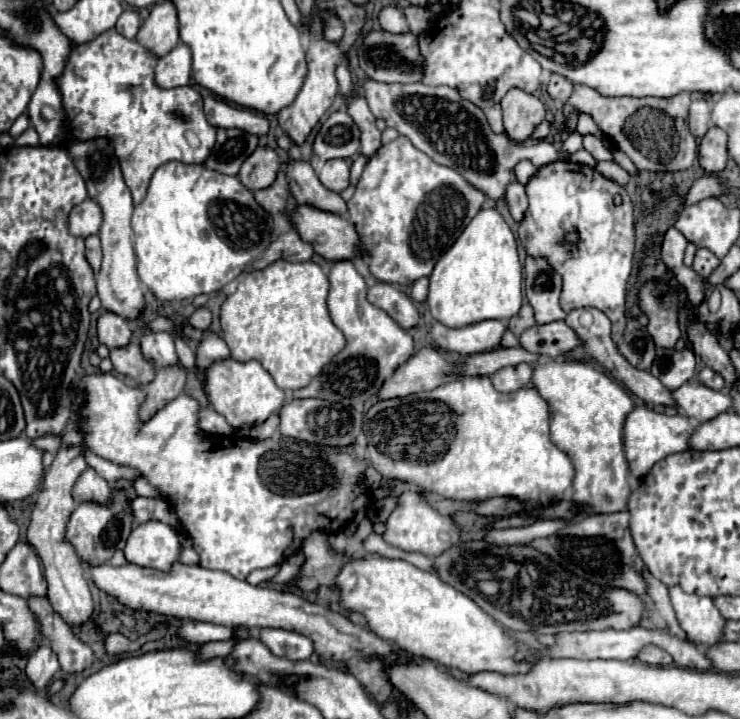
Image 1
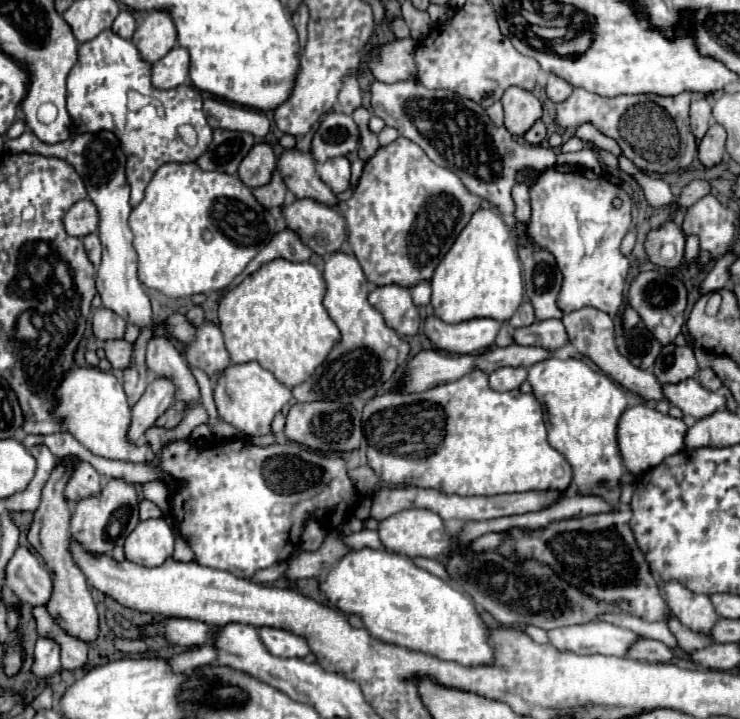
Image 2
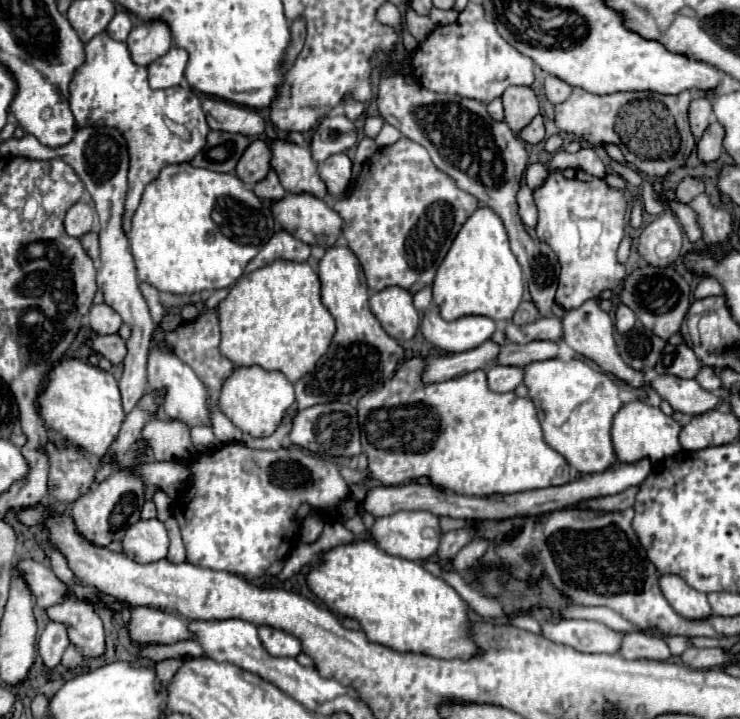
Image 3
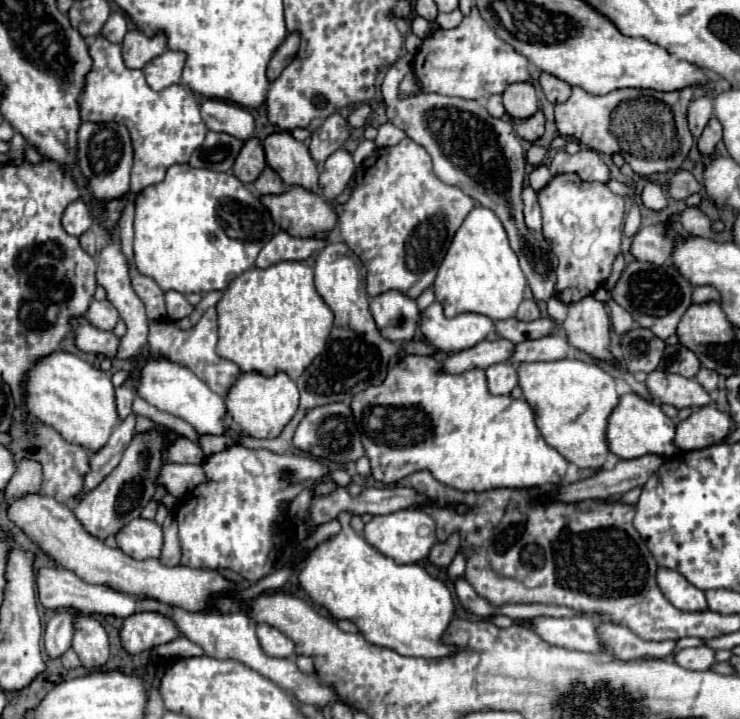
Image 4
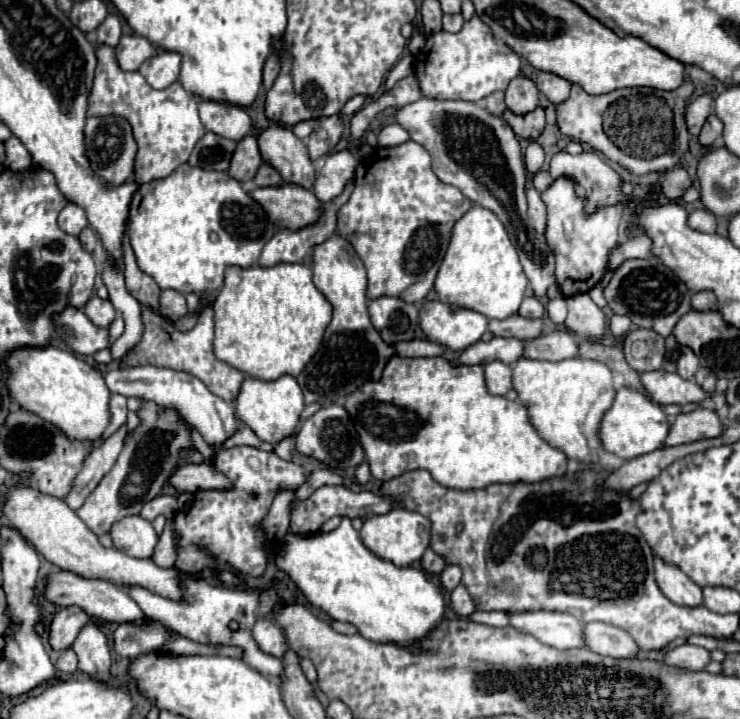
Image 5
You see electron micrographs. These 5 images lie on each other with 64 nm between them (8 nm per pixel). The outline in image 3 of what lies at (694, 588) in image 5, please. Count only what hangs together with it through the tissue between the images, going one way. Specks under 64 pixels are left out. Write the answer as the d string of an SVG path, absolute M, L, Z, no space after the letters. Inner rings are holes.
M676 574L660 576L660 590L664 590L664 598L670 606L686 618L708 618L712 614L706 594L690 588L686 580Z

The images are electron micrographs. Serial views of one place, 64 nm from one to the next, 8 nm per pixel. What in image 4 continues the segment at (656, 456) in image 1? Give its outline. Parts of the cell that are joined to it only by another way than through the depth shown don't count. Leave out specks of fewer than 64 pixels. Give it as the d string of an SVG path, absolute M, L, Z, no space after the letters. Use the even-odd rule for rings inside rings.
M636 394L620 396L616 408L612 410L612 414L608 418L608 426L606 426L608 450L624 460L640 458L646 454L672 456L676 452L676 446L672 442L674 434L676 434L676 424L660 410L660 406L656 406Z

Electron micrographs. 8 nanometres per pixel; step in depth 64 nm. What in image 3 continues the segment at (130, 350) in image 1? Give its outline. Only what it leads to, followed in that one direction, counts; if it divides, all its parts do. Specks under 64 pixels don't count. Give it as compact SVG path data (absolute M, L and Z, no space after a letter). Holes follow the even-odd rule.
M94 334L92 338L84 340L84 344L94 352L102 354L104 358L108 358L112 364L120 364L126 356L126 342L118 334L106 334L106 336Z

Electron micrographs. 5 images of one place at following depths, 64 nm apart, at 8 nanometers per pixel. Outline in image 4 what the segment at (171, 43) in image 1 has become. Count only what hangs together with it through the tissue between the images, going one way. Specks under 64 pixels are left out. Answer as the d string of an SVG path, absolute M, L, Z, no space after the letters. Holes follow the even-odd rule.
M132 30L122 40L122 58L130 68L144 68L146 62L160 56L166 50L166 38L148 38L140 30Z

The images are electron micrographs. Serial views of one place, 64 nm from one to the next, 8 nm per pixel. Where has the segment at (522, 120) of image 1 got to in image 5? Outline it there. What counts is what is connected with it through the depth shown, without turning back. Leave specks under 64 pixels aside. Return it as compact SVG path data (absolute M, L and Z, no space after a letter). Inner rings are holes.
M520 74L506 88L506 108L510 108L514 114L526 114L532 112L536 106L538 106L538 88L528 76Z

